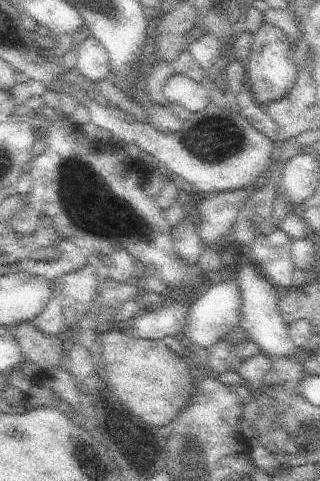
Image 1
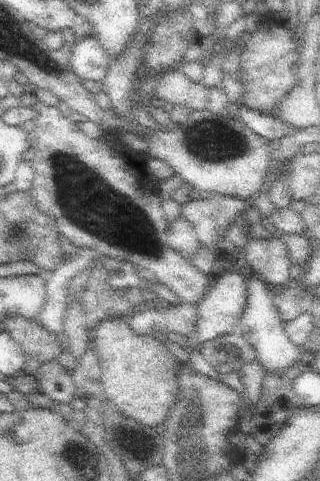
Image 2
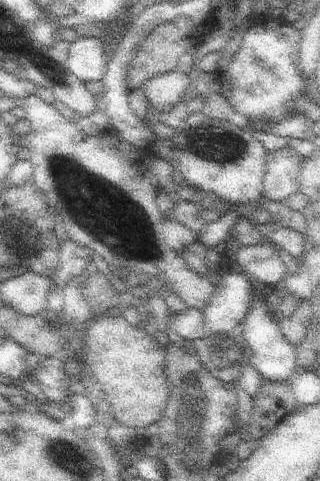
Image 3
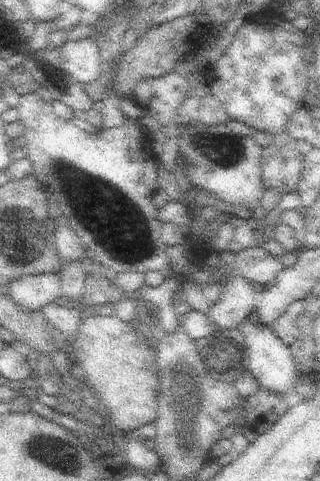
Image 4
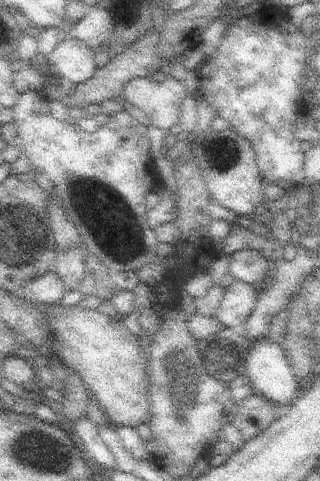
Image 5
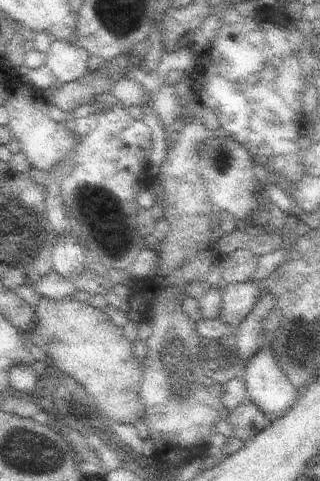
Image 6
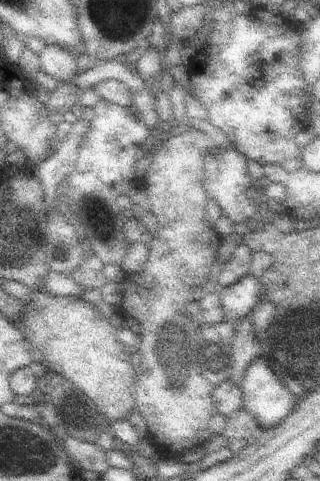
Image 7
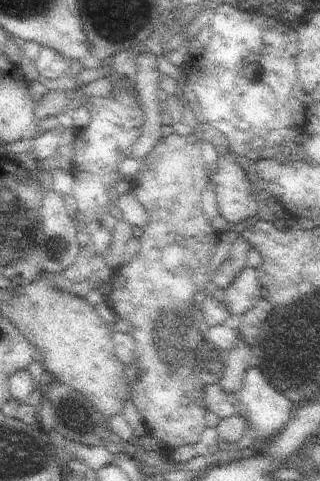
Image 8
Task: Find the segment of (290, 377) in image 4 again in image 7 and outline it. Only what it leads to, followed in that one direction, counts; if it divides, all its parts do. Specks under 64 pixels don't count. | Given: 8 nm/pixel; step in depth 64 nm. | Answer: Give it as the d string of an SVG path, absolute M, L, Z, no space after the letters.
M257 358L245 372L243 384L243 410L253 414L263 432L279 426L295 408L295 396L271 372L267 360Z

